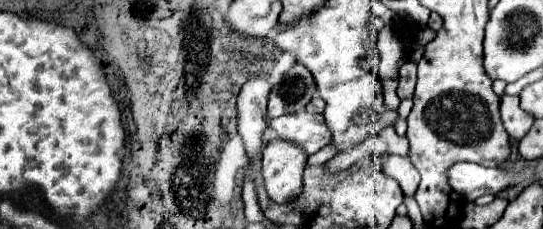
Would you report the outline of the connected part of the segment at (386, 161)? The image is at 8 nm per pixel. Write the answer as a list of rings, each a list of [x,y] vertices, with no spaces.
[[[384,155],[382,157],[382,171],[400,183],[406,197],[414,197],[418,183],[420,183],[420,173],[416,171],[416,167],[410,163],[408,157]]]

